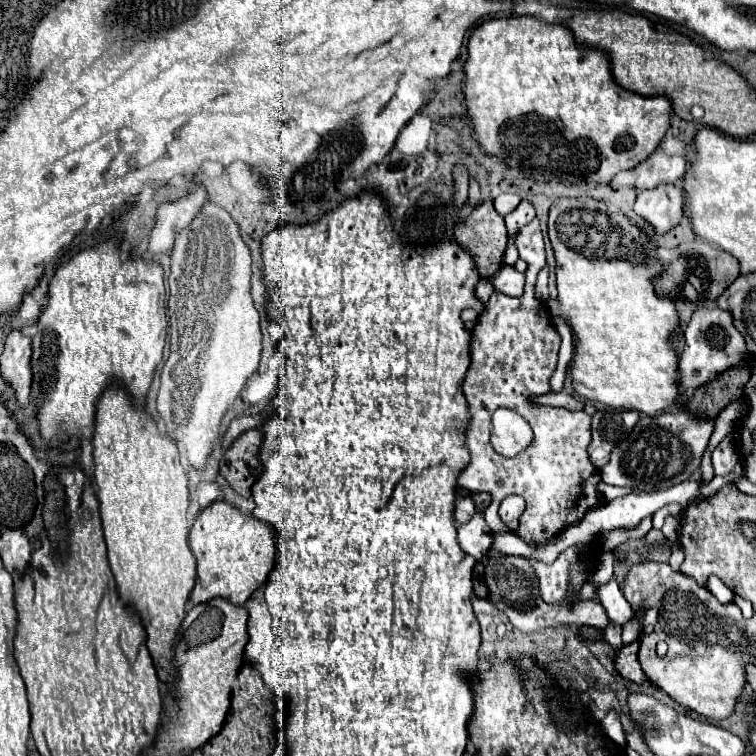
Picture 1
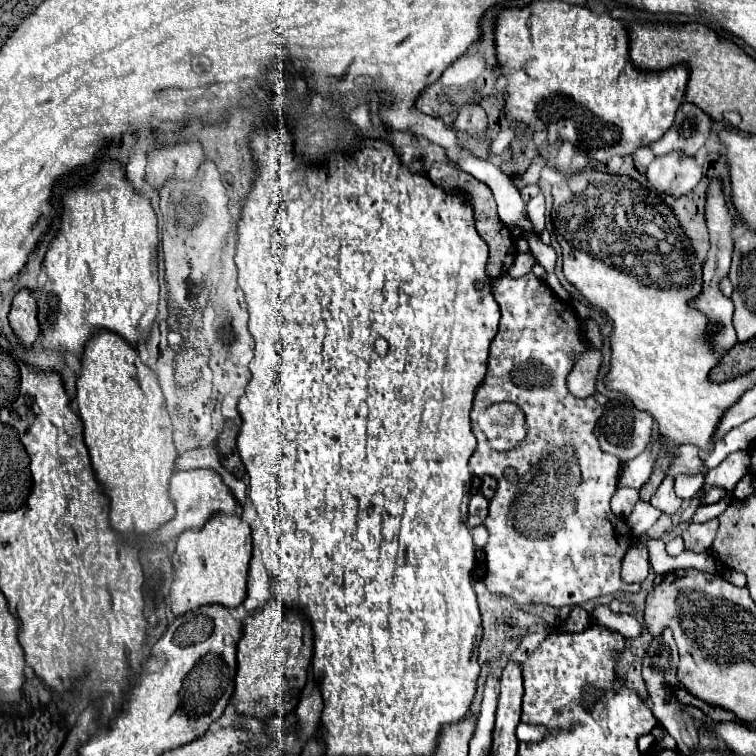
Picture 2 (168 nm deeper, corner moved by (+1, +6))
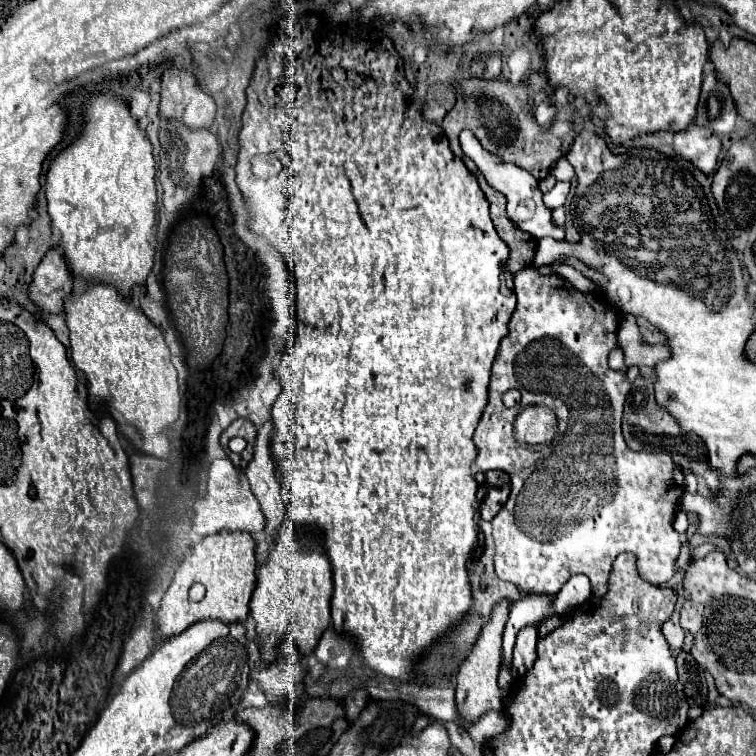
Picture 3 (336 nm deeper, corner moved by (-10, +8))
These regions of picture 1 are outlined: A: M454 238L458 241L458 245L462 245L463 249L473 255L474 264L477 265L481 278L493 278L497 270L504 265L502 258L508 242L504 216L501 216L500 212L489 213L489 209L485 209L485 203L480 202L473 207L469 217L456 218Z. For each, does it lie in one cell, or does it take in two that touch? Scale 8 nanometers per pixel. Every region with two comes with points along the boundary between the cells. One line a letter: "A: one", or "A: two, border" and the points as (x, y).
A: one

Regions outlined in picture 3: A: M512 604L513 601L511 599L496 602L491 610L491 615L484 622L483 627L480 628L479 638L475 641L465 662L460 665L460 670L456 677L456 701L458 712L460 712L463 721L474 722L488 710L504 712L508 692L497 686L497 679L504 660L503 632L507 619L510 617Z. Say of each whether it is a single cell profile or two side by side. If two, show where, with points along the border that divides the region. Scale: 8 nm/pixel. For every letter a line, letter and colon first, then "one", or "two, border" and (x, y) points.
A: one

